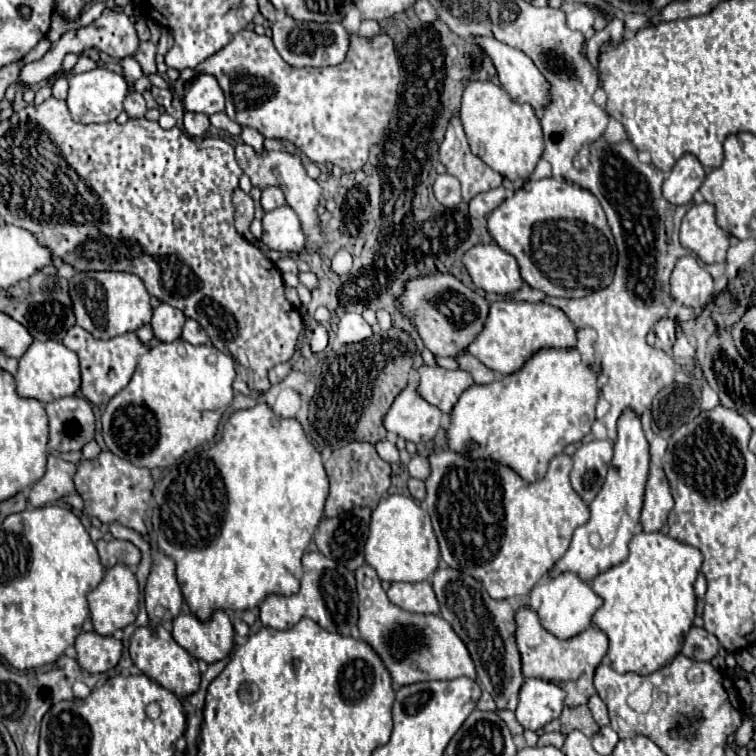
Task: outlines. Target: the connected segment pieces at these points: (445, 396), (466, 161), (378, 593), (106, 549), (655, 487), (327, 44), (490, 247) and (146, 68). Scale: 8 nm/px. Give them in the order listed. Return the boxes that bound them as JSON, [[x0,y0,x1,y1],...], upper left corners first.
[[416,365,474,415],[440,115,504,201],[354,565,476,689],[96,539,140,569],[642,463,674,531],[272,13,350,67],[462,243,524,295],[134,41,156,75]]

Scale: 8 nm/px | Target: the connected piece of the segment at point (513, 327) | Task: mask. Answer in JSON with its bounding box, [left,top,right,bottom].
[466,299,576,375]

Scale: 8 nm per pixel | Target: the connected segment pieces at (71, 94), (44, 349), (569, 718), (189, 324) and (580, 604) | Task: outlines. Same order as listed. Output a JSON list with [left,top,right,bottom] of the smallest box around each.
[[68,69,126,125],[16,341,80,403],[560,705,598,737],[182,319,208,345],[528,571,604,639]]

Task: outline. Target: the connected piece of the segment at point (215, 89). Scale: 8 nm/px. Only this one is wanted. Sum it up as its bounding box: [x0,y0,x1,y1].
[182,75,224,117]

